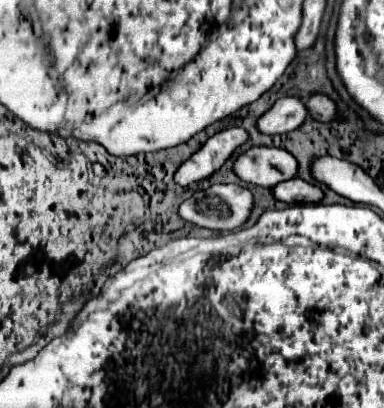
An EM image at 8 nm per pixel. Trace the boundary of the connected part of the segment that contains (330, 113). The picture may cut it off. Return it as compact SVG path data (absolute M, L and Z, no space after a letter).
M322 93L312 95L306 105L308 105L310 115L316 121L334 121L334 119L338 119L338 107L336 107L336 103L330 97L322 95Z

